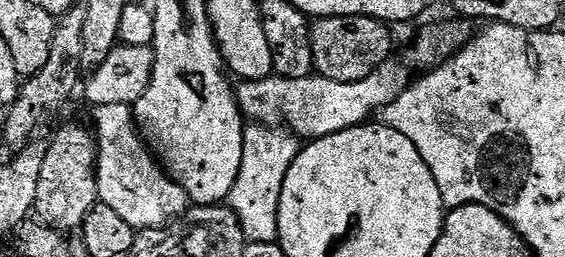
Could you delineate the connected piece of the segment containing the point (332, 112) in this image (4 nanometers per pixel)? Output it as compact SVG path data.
M453 16L450 22L433 22L417 34L417 39L402 52L401 58L390 56L371 76L354 82L327 80L320 76L278 78L270 76L254 82L242 81L236 87L237 103L244 117L253 124L288 124L302 139L312 140L364 126L369 118L390 106L422 72L436 70L442 62L455 57L472 40L475 33L470 19Z

